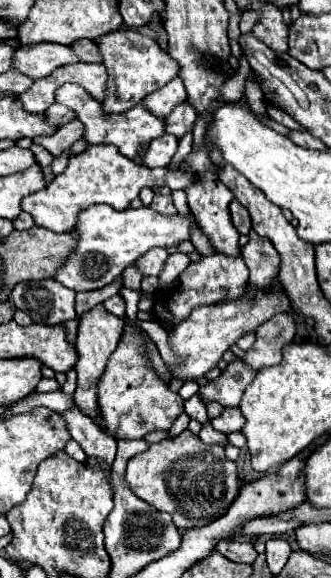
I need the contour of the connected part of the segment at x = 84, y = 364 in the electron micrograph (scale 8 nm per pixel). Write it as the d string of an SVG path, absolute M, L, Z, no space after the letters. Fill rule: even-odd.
M96 306L92 308L88 314L80 316L80 326L78 326L78 338L76 338L76 352L78 352L78 360L76 360L76 372L78 372L78 388L74 392L74 404L80 406L80 410L90 416L98 426L102 424L102 416L100 416L100 408L96 402L96 394L98 394L98 380L102 378L104 370L106 370L106 362L110 358L110 354L116 350L118 340L122 338L122 330L124 330L124 320L116 318L112 314L108 314L104 310L104 306Z

